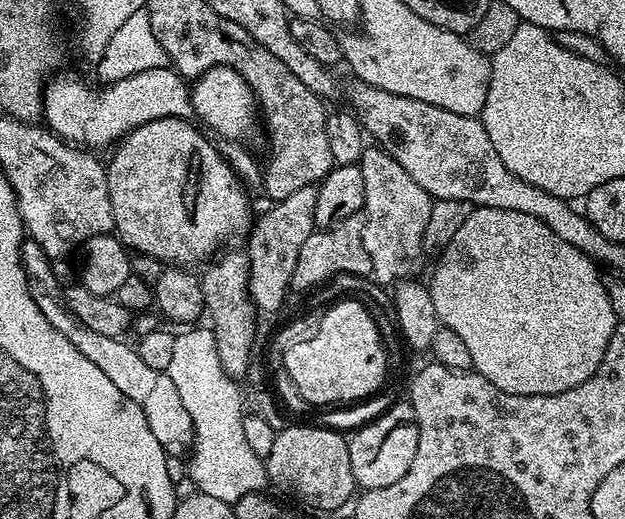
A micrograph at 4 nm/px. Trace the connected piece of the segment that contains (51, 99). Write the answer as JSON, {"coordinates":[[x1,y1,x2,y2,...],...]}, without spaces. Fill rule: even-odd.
{"coordinates":[[170,67,146,70,143,73,134,74,130,78,120,79,118,82,103,84,101,87,97,87,98,89,86,85,85,79,77,77,74,73,62,72,55,72,46,83,42,98,45,124,50,132,61,137,63,141,73,143,78,147,85,147,90,151,98,151,101,145,111,144,110,146,113,146,127,133,149,121,155,121,161,117,189,118,192,113,187,82]]}

